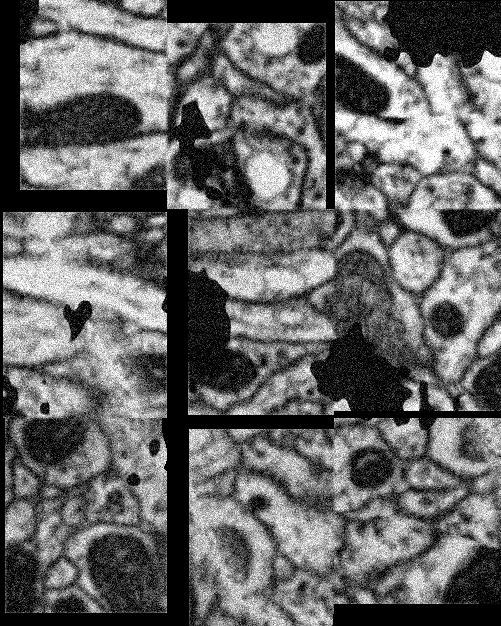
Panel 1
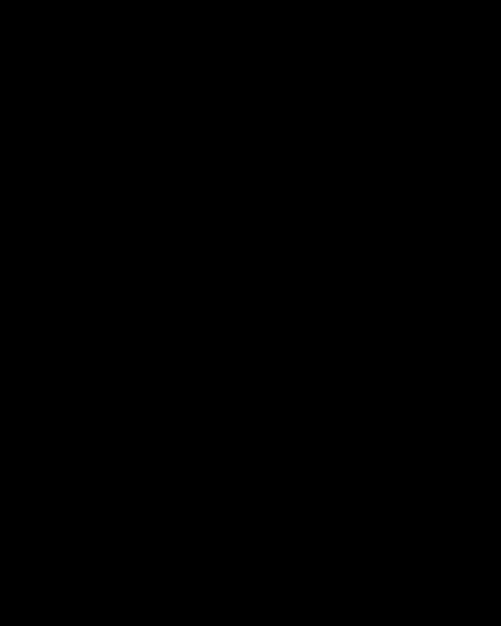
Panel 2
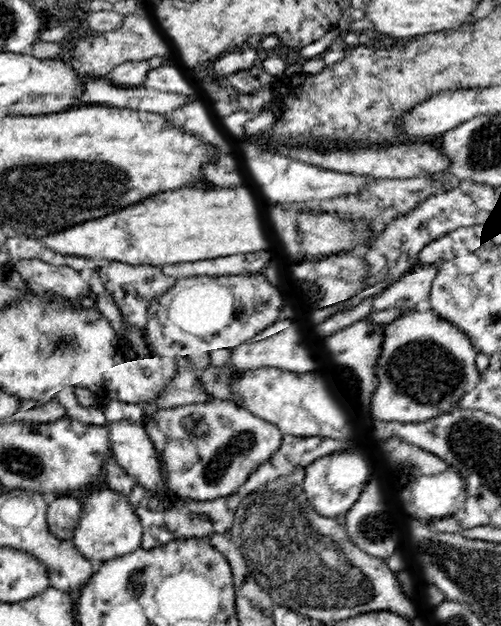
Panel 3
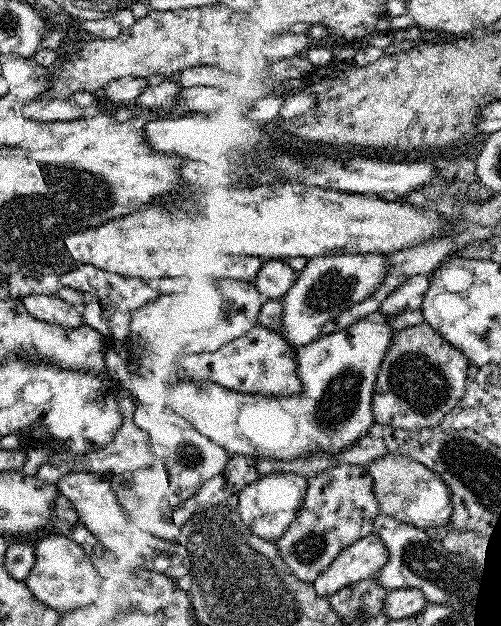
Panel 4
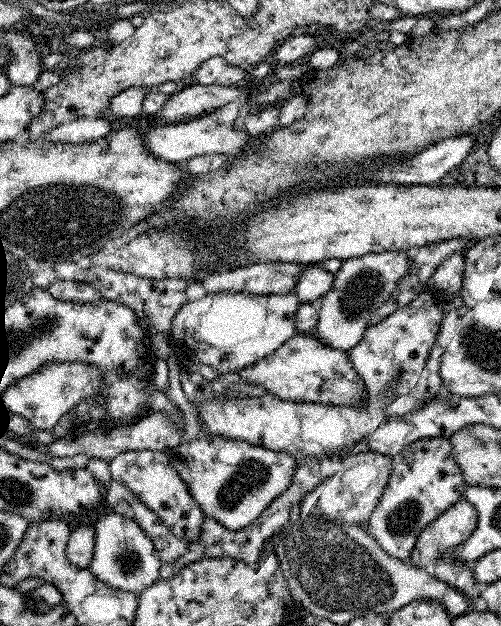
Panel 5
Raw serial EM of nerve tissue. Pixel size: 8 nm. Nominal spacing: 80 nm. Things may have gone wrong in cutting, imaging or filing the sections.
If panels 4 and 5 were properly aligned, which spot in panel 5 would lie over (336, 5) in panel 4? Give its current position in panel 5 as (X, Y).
(332, 5)

